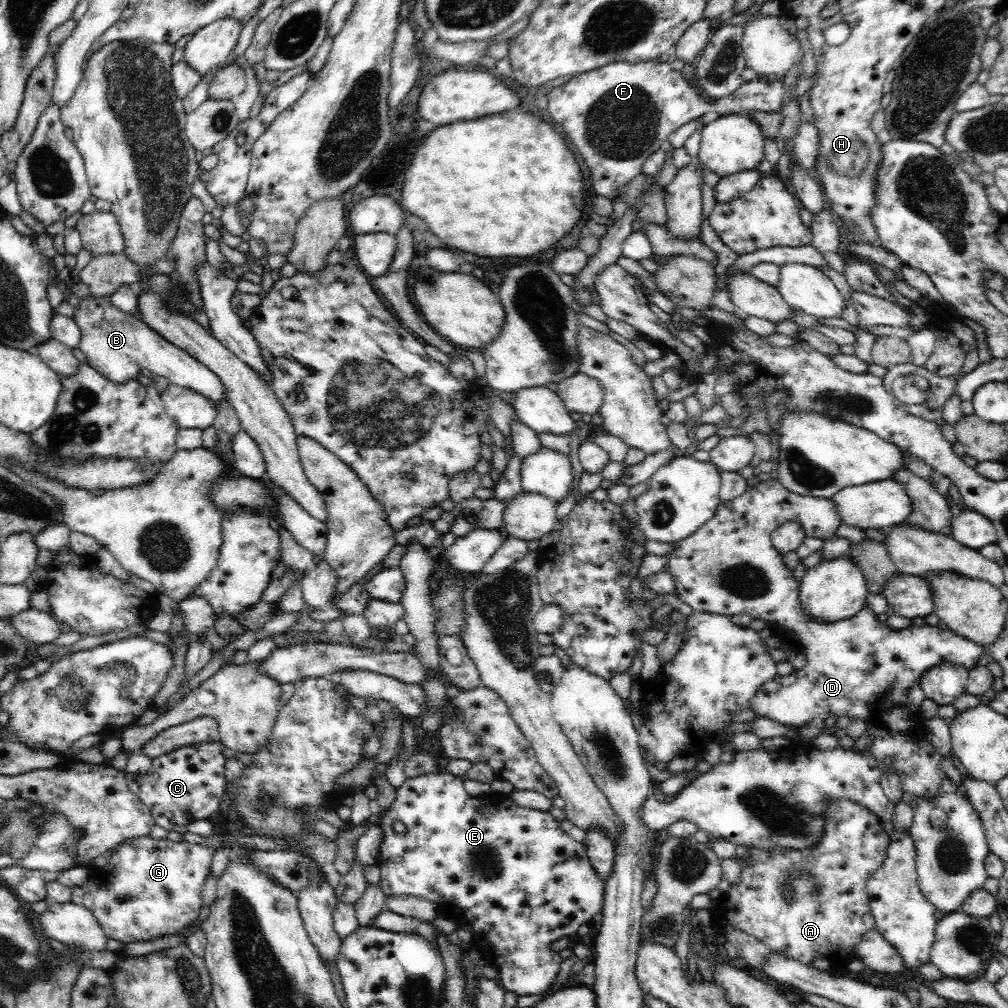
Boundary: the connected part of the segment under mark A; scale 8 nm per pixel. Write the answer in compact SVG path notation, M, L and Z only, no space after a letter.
M851 798L832 800L822 815L824 834L820 842L810 848L758 848L755 844L739 847L739 881L732 883L720 898L712 899L710 924L719 934L744 932L754 936L774 954L786 956L809 968L830 974L846 973L847 965L858 959L856 948L864 940L866 933L878 932L871 913L866 885L886 858L890 837L876 814Z

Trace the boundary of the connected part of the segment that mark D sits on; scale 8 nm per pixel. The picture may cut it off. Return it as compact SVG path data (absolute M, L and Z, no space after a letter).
M776 479L766 480L766 482L759 482L754 487L748 487L746 491L742 492L741 496L734 498L730 501L722 501L721 504L718 504L716 507L715 516L712 516L712 519L709 519L702 527L699 527L693 534L690 534L687 538L683 540L670 543L672 549L669 552L665 553L667 560L662 568L662 571L670 573L673 582L673 592L678 599L683 603L686 603L691 609L692 612L706 612L710 614L724 614L729 617L734 616L734 614L750 614L750 616L758 620L764 620L767 622L774 622L776 626L780 626L782 630L786 628L788 630L787 634L796 634L800 638L800 642L804 644L806 648L806 658L807 664L801 669L794 670L789 675L779 675L777 674L764 682L756 692L754 696L748 700L748 708L752 710L758 717L768 717L770 720L775 720L780 722L780 724L792 725L793 727L802 726L806 722L812 722L812 720L825 720L828 716L850 716L850 718L860 718L864 720L867 724L866 734L870 735L874 739L874 743L869 746L869 751L872 753L872 756L877 760L877 763L880 767L890 768L895 770L901 776L901 785L903 789L913 796L924 796L924 798L935 797L938 794L938 786L940 786L940 780L944 778L944 769L942 769L942 761L940 761L941 754L928 742L925 738L923 727L922 727L922 715L918 713L917 715L910 715L908 711L908 704L906 704L906 694L907 688L914 686L916 680L922 676L922 672L930 670L932 666L939 666L946 662L953 662L954 664L961 664L965 666L968 670L976 667L976 662L978 662L978 657L982 654L982 645L976 644L973 640L964 638L959 634L956 634L953 630L940 629L938 625L925 627L917 626L908 626L902 629L891 629L886 625L885 620L877 616L868 606L864 606L862 609L858 610L854 616L850 618L839 620L833 623L820 623L814 621L810 617L806 617L802 613L799 604L799 582L792 577L792 572L788 571L786 567L782 564L781 554L774 549L772 545L771 536L772 534L786 522L797 522L800 524L801 530L805 533L806 538L816 538L822 540L823 542L833 538L837 534L837 530L844 524L838 511L836 511L836 503L831 499L826 498L815 498L812 496L799 496L794 492L789 492L786 488L782 487L782 484Z

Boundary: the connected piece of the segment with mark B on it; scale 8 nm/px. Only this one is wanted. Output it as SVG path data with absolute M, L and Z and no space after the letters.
M89 294L78 298L72 318L80 329L80 342L77 347L85 354L86 362L111 382L128 382L138 377L143 368L147 368L154 375L168 378L169 384L193 388L196 392L205 394L206 398L216 405L220 400L226 400L226 390L222 387L218 375L175 344L156 334L139 314L134 316L122 312L113 304L111 294Z

